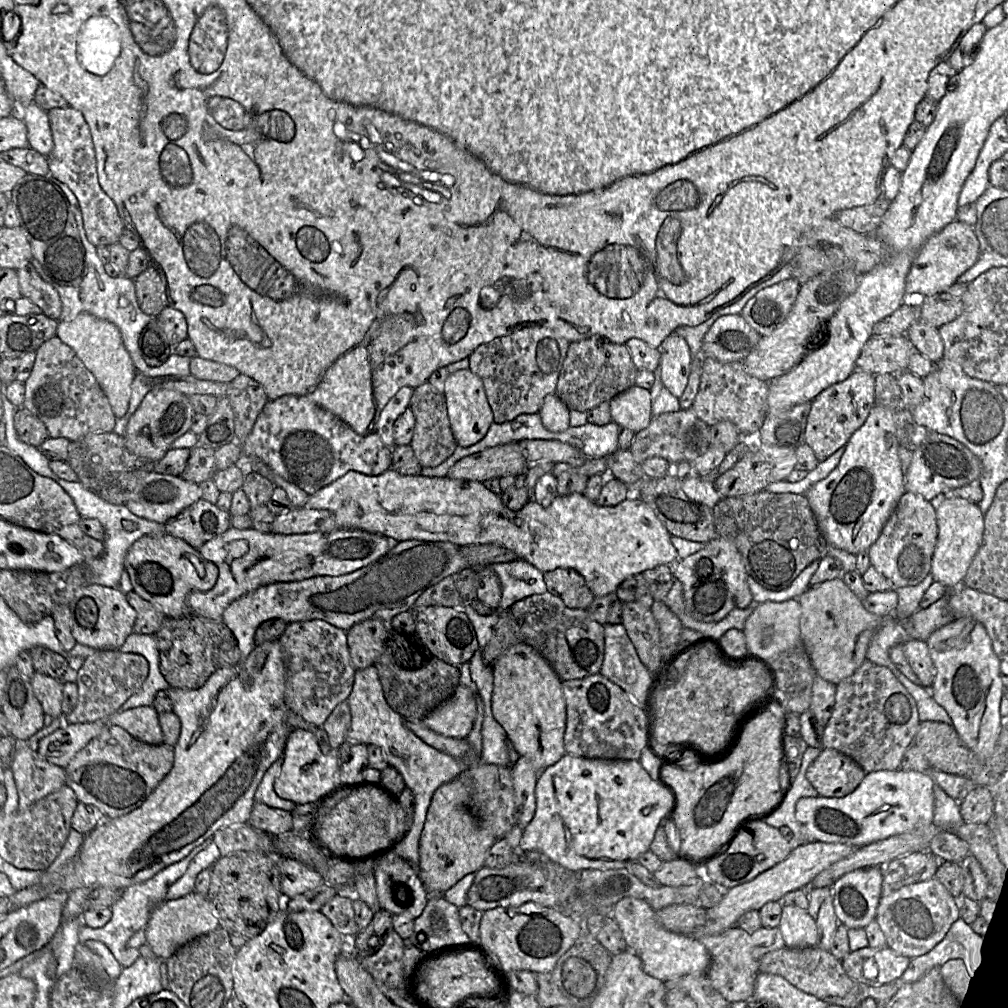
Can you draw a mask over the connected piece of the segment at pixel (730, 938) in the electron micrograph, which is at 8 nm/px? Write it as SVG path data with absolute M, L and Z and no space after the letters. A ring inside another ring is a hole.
M734 926L719 935L697 939L710 955L706 976L713 988L731 1004L744 1004L753 999L762 956L786 947L779 927L772 929L761 927L753 933L748 933Z

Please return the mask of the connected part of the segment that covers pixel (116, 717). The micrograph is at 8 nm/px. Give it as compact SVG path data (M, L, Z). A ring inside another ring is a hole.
M139 706L125 711L118 710L106 719L110 725L117 725L134 738L151 745L163 744L163 733L159 714L153 706Z

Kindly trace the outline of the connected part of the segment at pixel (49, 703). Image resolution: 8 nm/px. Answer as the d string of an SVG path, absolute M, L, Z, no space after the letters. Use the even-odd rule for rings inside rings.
M35 672L30 679L30 683L35 696L41 703L44 713L53 718L63 717L61 703L64 682L43 673Z

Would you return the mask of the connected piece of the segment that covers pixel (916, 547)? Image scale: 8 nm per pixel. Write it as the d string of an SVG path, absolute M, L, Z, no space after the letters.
M907 491L898 501L879 538L869 548L871 565L891 580L892 589L917 585L931 573L937 538L935 504Z

